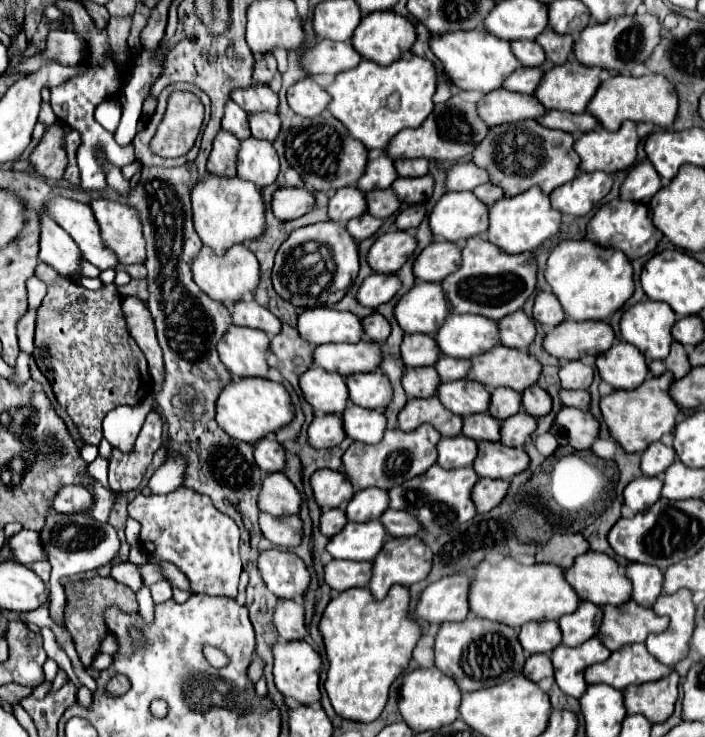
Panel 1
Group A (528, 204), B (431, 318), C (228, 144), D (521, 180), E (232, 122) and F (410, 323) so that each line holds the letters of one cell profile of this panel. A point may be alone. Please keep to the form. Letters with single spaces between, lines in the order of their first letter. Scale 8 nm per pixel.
A
B F
C
D
E

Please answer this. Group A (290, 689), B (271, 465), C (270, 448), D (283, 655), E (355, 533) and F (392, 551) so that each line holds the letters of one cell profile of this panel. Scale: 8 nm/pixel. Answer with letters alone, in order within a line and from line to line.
A D
B C
E
F

